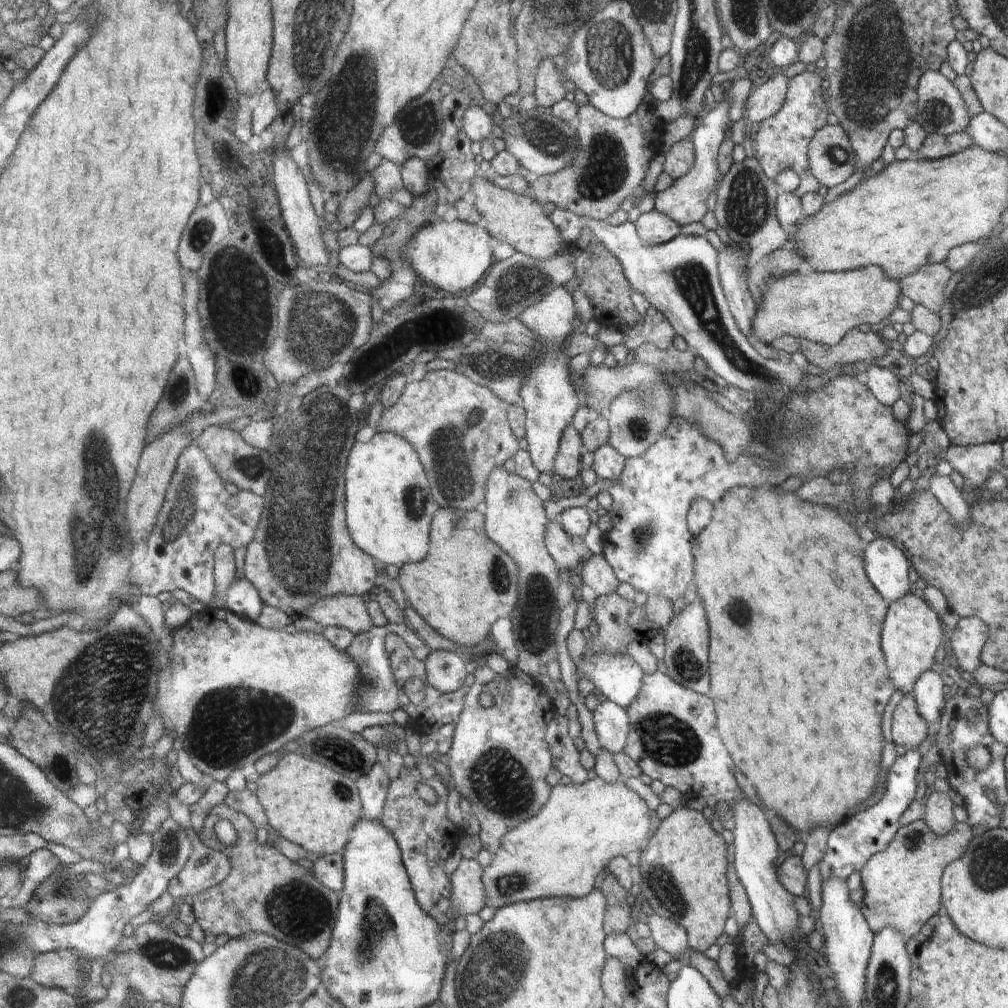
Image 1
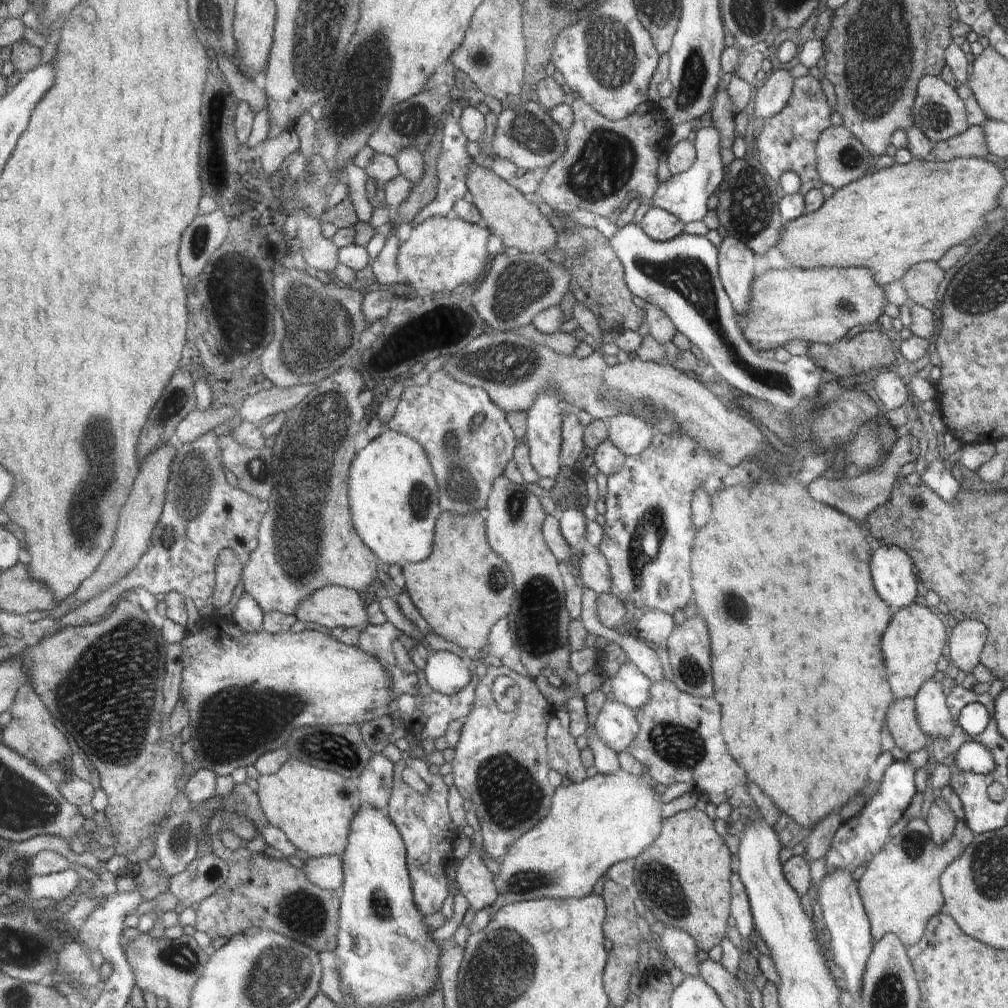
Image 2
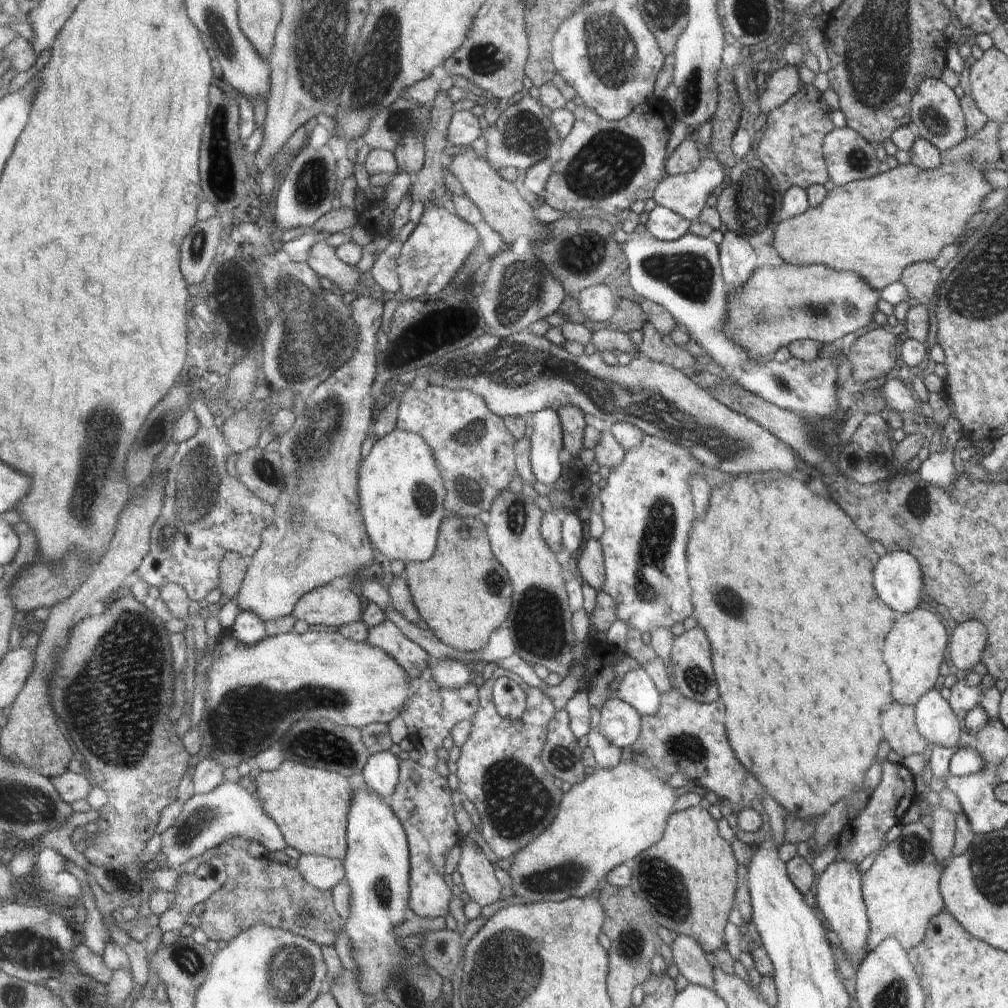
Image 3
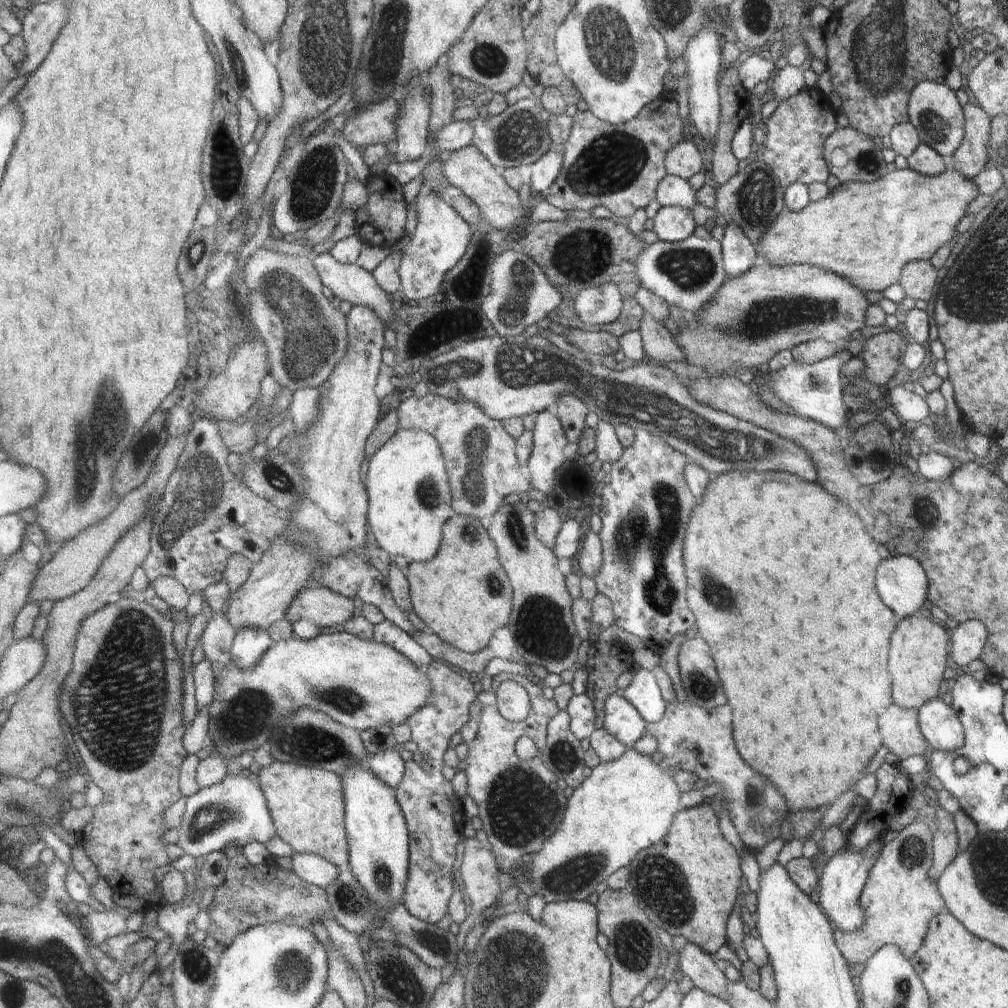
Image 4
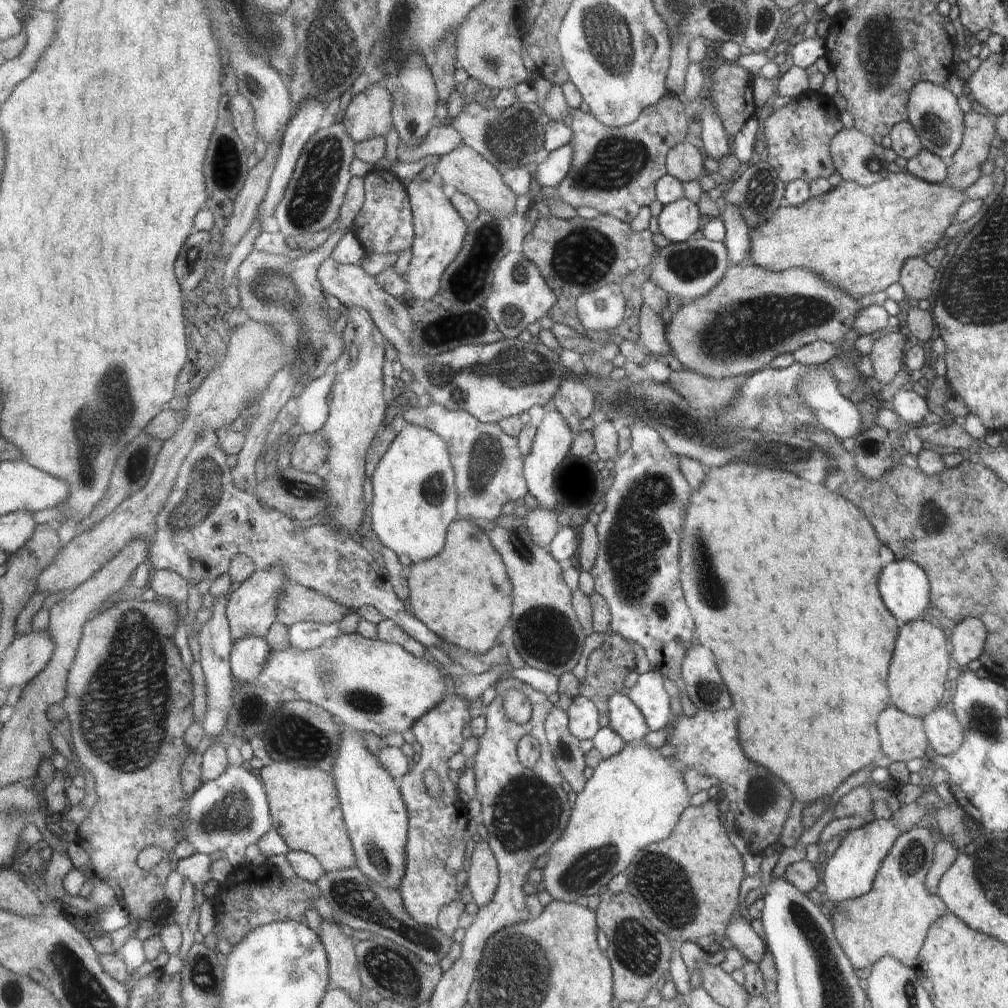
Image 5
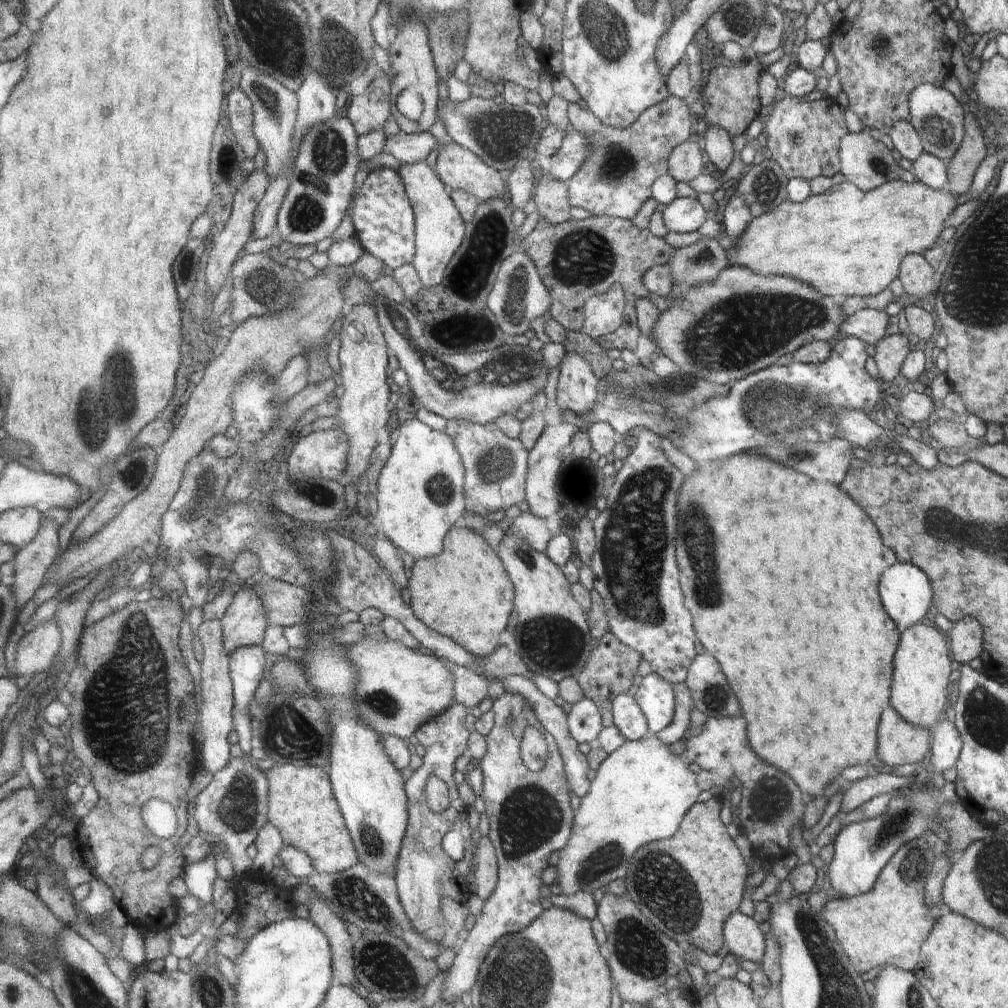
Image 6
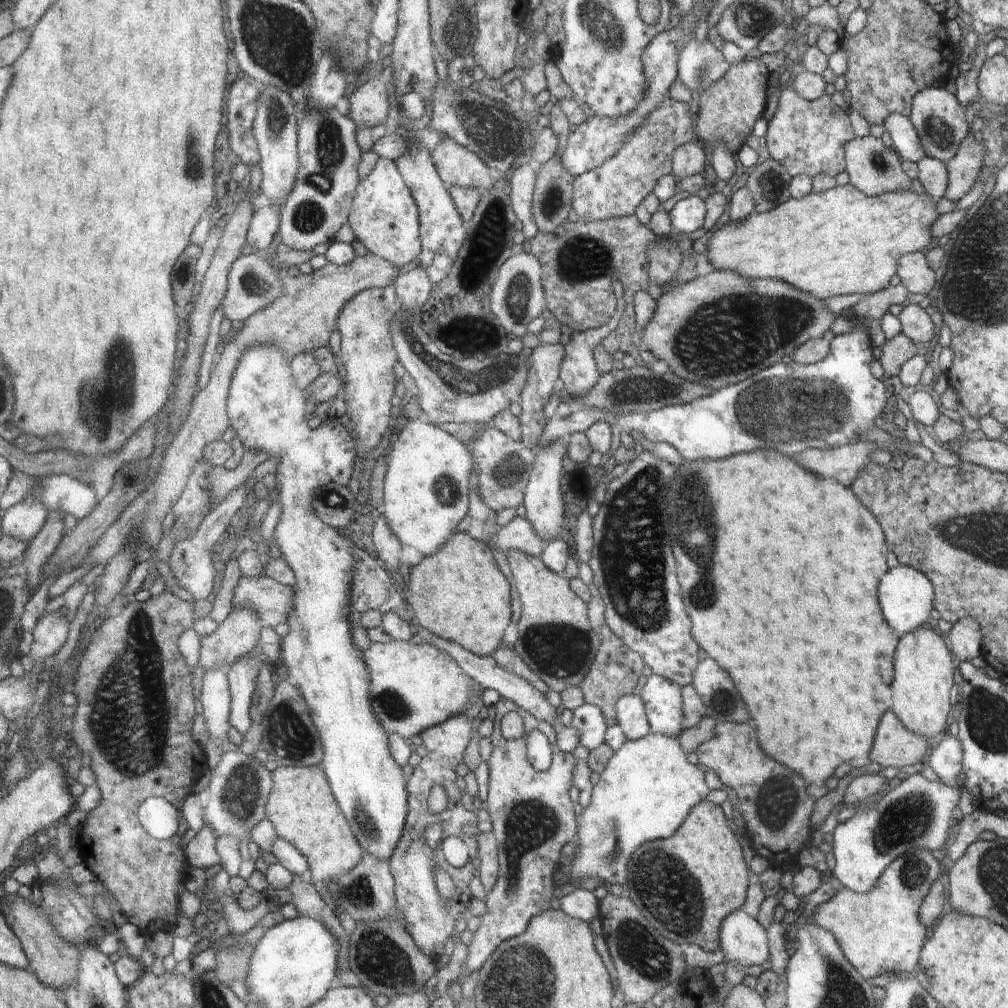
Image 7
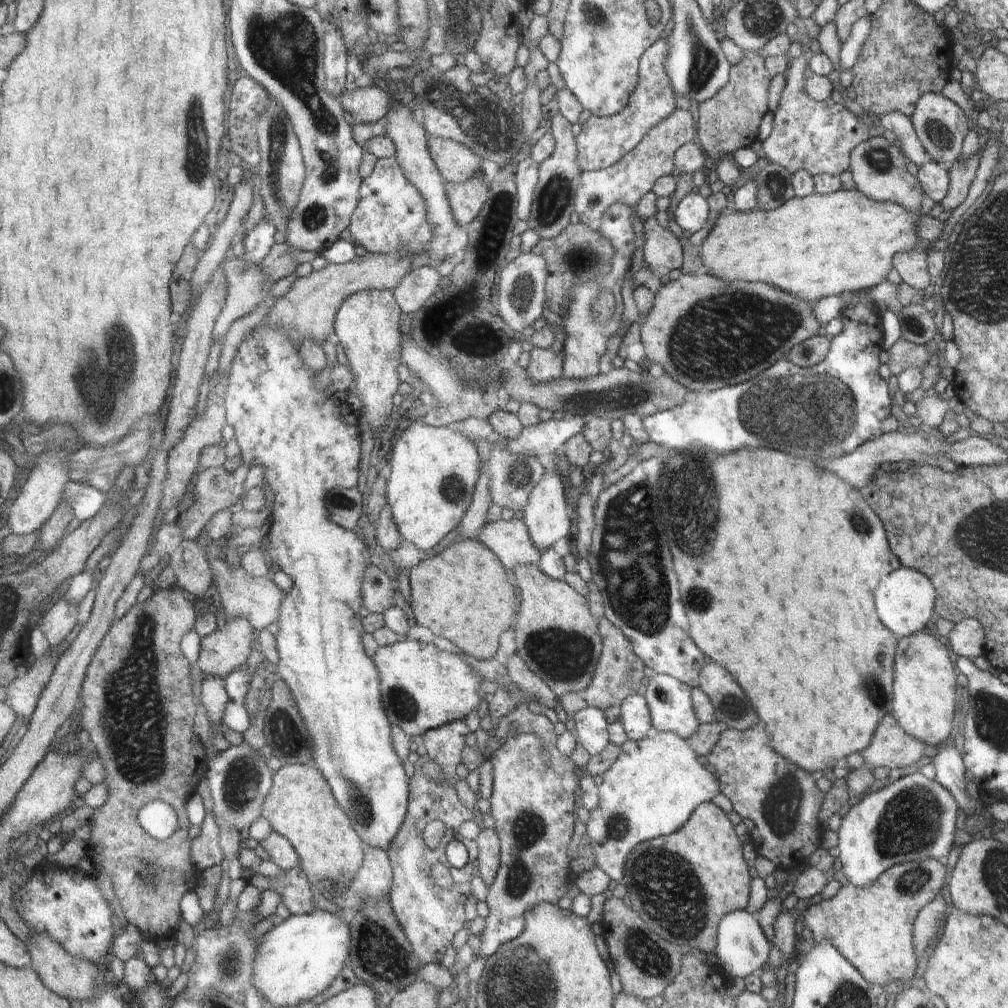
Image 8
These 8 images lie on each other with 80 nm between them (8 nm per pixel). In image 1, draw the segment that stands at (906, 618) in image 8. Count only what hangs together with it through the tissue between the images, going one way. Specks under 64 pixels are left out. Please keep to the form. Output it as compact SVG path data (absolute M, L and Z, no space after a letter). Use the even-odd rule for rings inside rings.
M877 536L874 542L868 543L864 558L868 558L868 574L872 574L876 590L880 590L888 602L902 601L914 588L908 580L910 564L892 541Z

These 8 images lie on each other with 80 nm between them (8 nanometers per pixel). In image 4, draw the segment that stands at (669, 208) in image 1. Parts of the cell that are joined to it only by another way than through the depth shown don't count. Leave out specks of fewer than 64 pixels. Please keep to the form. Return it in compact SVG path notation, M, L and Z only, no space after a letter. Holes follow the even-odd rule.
M666 175L658 183L657 200L662 207L681 206L682 208L694 208L697 202L694 191L687 180L676 175Z

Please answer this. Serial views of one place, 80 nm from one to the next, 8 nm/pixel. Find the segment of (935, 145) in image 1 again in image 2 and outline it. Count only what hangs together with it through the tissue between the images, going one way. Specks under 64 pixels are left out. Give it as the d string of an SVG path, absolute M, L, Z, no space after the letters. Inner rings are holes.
M969 126L966 132L947 141L933 142L932 160L949 161L962 157L991 158L983 126Z

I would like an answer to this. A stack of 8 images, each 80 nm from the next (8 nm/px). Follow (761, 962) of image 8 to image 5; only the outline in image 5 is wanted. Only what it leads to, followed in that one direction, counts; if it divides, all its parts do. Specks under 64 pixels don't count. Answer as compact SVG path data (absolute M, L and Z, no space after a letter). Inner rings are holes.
M737 914L730 920L730 924L727 924L726 936L733 948L737 948L748 961L759 963L768 948L765 940L752 929L750 921L749 917L744 918Z

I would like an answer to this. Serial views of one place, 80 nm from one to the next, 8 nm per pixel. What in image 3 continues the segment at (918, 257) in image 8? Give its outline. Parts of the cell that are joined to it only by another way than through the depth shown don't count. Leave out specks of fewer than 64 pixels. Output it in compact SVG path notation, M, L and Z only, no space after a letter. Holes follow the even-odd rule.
M918 261L903 270L901 281L910 298L927 305L934 298L936 286L940 282L940 270L934 262Z

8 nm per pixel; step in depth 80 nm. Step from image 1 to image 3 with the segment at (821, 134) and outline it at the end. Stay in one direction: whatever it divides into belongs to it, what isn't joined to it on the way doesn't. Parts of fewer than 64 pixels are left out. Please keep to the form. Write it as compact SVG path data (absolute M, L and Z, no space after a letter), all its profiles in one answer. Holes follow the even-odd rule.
M850 127L831 130L823 141L823 154L829 180L835 186L878 175L880 160L876 158L871 142Z

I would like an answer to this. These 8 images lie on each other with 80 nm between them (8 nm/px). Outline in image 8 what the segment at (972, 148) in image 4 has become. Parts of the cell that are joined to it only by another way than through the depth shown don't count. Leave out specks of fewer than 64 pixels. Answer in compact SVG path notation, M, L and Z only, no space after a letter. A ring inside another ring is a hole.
M979 154L974 155L971 159L960 158L960 161L956 161L954 165L947 168L949 187L944 200L940 203L945 211L958 208L966 200L970 183L976 176L980 158Z

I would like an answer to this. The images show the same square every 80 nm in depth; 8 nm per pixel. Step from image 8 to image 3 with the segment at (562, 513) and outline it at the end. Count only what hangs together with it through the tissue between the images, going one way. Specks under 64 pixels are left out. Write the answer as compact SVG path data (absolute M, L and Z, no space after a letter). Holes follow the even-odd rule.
M544 409L534 413L528 419L531 436L530 460L531 469L536 482L554 484L560 478L562 462L562 429L560 419L555 409Z

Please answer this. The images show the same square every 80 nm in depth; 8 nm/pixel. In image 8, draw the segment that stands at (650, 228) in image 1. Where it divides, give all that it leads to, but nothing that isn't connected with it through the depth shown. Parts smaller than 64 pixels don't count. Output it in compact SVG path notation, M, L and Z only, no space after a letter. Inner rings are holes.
M698 192L683 196L674 214L680 228L693 234L697 234L707 224L708 217L711 216L707 198Z

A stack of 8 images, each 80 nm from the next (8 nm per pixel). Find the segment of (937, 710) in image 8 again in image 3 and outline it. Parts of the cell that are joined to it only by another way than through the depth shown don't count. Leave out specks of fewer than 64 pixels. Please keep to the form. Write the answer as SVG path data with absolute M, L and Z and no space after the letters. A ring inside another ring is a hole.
M914 609L901 615L896 621L892 634L888 634L888 666L892 666L892 694L904 705L914 705L934 690L936 678L940 674L940 664L944 662L944 652L948 646L946 628L940 624L934 612Z

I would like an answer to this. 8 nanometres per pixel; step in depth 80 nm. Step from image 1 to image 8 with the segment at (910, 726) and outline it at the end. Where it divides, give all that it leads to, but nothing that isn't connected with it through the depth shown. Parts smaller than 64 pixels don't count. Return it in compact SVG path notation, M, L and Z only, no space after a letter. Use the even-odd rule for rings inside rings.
M888 714L875 730L874 740L862 752L864 764L872 770L878 766L906 768L912 766L922 752L922 743L909 735L899 722Z

